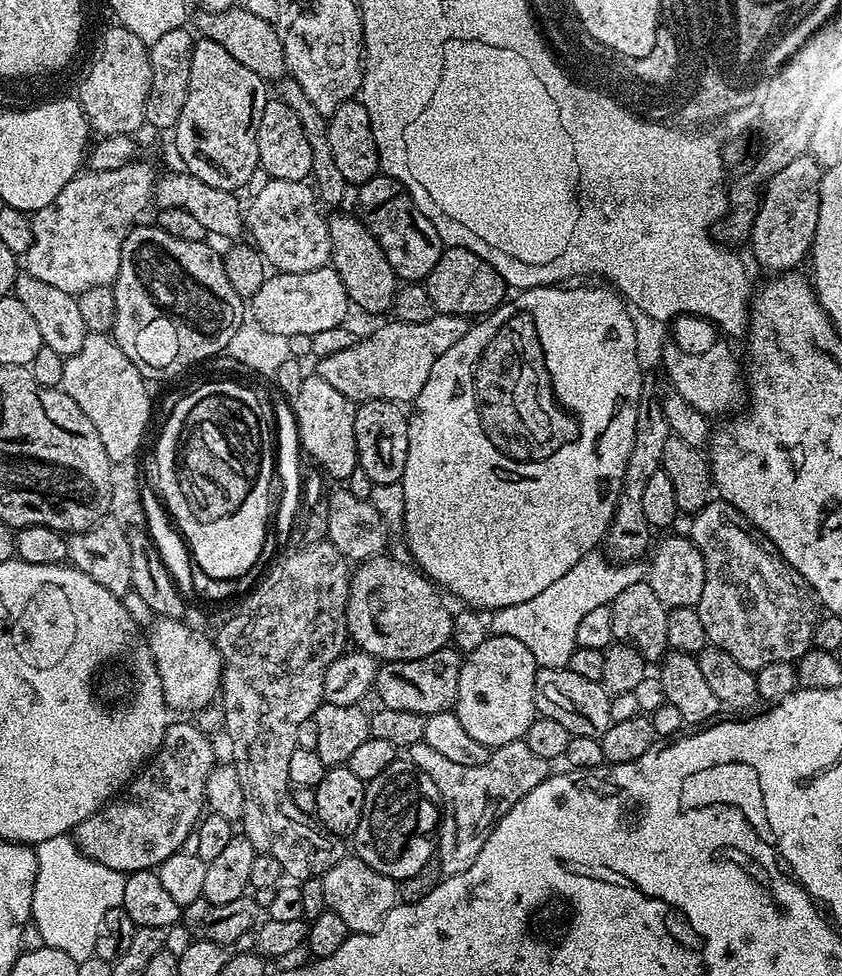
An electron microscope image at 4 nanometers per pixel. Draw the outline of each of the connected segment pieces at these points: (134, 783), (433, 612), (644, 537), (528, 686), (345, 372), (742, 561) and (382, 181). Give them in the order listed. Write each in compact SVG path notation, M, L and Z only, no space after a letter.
M169 723L160 749L132 777L127 788L74 829L80 853L110 870L127 874L159 869L161 862L181 851L206 808L206 778L218 760L210 741L195 723Z
M384 559L365 560L357 567L360 568L357 572L355 569L351 573L348 582L348 604L344 607L343 623L346 625L347 635L349 632L353 642L356 643L353 645L378 662L426 658L426 654L434 654L438 650L449 647L454 616L452 612L448 613L448 608L444 605L445 597L415 567L407 568L396 560Z
M641 399L636 415L634 430L634 446L630 450L630 458L626 462L624 485L620 488L620 497L614 510L614 518L608 527L608 534L602 544L607 555L616 562L636 562L648 548L648 532L650 526L646 522L646 514L642 514L642 490L646 490L646 482L655 472L662 468L662 450L670 435L670 427L665 416L663 403L658 399Z
M488 634L480 646L463 657L458 674L458 694L454 711L466 734L490 750L515 740L523 740L526 730L538 719L534 702L534 678L538 671L534 655L515 638Z
M444 313L434 314L422 323L390 320L390 323L378 327L364 340L355 341L346 350L321 357L314 372L354 404L378 400L410 404L425 386L437 358L467 337L468 324L469 319L465 316Z
M719 498L709 502L691 520L690 539L702 554L706 566L706 582L702 586L702 598L696 603L695 610L702 618L709 645L721 648L730 654L730 658L734 658L734 662L738 662L738 666L753 674L764 666L770 666L772 662L795 662L807 654L812 647L817 617L812 616L803 594L796 589L797 581L786 571L784 561L769 551L765 541L755 531L749 530L748 521L738 509Z
M387 174L370 177L367 182L359 185L355 192L355 215L366 226L374 242L378 242L394 275L404 282L427 281L428 275L439 262L442 251L440 232L428 221L429 213L417 208L415 202L405 195Z

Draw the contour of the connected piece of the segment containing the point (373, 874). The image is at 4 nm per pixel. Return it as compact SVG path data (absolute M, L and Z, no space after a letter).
M341 858L329 872L322 877L324 883L323 907L329 912L338 914L342 922L346 922L349 933L359 934L373 932L386 918L389 910L398 903L398 884L386 874L378 874L378 870L370 870L355 858Z

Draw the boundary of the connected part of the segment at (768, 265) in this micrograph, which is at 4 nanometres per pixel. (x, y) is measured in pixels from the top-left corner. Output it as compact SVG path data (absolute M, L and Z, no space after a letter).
M810 154L794 158L790 166L782 166L778 174L763 189L760 209L756 212L754 226L750 237L752 244L752 256L765 268L768 274L783 274L799 269L800 263L805 263L806 257L812 250L812 239L818 226L818 206L820 205L820 177L822 175L821 165L816 165Z

